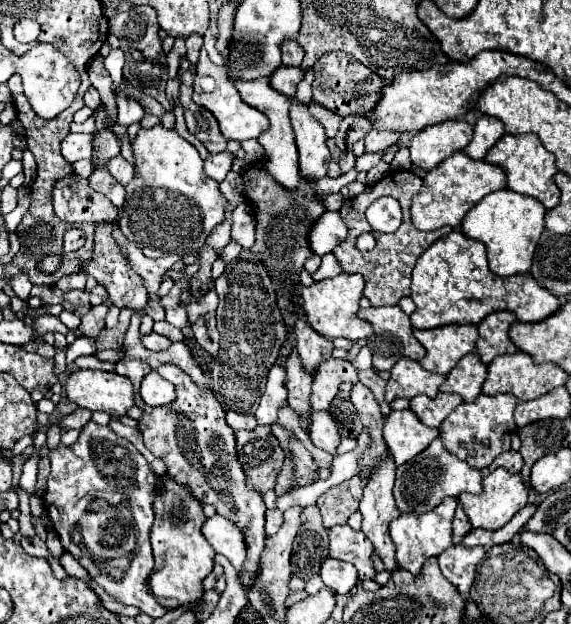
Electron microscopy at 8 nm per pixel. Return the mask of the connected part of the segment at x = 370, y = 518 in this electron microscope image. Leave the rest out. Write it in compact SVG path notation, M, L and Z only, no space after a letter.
M386 454L386 458L380 458L374 462L372 466L372 472L368 476L368 484L364 486L364 494L362 494L362 500L360 500L360 512L362 512L362 532L370 538L370 542L374 544L374 550L382 556L384 564L386 564L386 570L396 570L398 564L396 564L396 548L394 548L394 542L388 534L388 524L392 520L396 520L402 512L398 510L396 506L396 500L392 496L392 486L394 486L394 470L396 470L396 464L394 464L394 458L392 454Z

